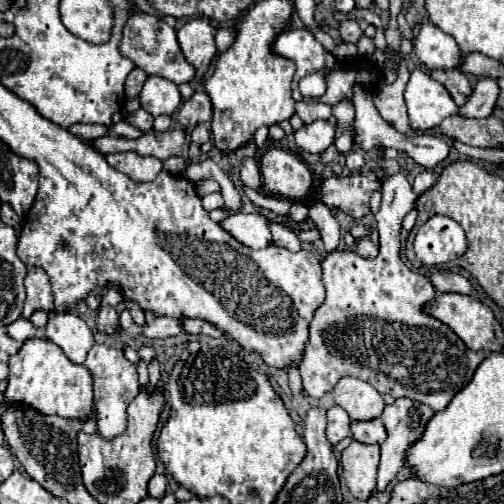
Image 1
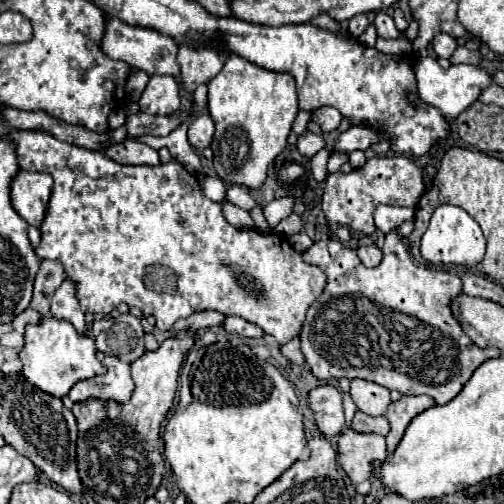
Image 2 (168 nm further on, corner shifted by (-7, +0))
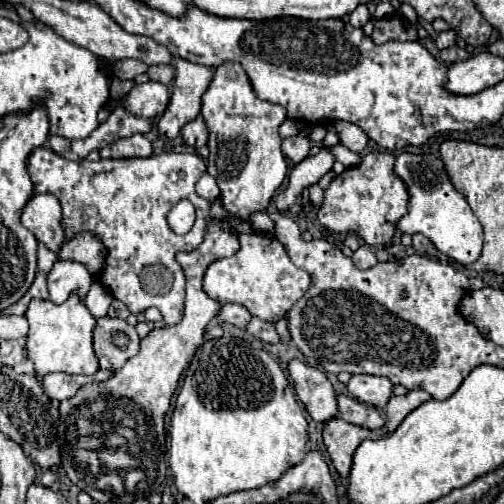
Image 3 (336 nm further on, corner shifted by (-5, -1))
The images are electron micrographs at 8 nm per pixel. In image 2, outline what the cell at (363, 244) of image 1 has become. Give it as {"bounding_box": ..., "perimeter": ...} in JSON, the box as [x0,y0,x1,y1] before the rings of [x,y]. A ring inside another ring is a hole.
{"bounding_box":[356,244,382,268],"perimeter":[[[376,244],[360,246],[356,252],[358,252],[358,256],[360,256],[362,264],[364,264],[364,266],[368,266],[368,268],[378,266],[378,264],[380,264],[380,260],[382,260],[382,252],[380,252],[380,248],[378,248]]]}

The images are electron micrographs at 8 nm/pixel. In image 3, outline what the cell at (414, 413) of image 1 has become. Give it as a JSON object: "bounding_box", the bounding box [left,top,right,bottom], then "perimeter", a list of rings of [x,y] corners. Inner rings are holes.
{"bounding_box":[384,389,430,433],"perimeter":[[[412,389],[402,397],[392,395],[390,401],[386,403],[386,409],[384,409],[386,411],[386,429],[388,429],[388,433],[394,433],[394,429],[404,421],[404,417],[428,399],[430,399],[430,393],[426,393],[424,389]]]}

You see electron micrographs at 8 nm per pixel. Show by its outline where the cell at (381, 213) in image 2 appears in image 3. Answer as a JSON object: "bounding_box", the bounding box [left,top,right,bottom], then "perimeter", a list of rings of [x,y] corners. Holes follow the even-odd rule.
{"bounding_box":[394,151,482,265],"perimeter":[[[402,151],[396,155],[394,173],[404,181],[410,195],[408,213],[398,221],[398,229],[410,235],[426,235],[440,253],[462,265],[470,265],[472,261],[476,261],[482,251],[482,225],[472,213],[464,195],[458,193],[452,185],[442,159],[432,153],[414,155]]]}

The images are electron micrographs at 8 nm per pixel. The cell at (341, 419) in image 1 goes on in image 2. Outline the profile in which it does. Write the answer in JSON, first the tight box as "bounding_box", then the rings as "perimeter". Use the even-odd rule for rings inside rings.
{"bounding_box":[308,386,344,436],"perimeter":[[[320,386],[308,394],[310,410],[324,436],[340,436],[344,432],[342,394],[334,386]]]}

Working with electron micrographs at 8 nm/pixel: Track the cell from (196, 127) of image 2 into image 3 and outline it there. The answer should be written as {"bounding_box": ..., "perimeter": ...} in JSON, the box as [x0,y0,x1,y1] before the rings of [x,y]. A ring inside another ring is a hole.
{"bounding_box":[182,115,208,149],"perimeter":[[[198,115],[194,121],[190,121],[190,123],[186,123],[182,127],[182,141],[186,145],[194,147],[194,149],[198,149],[198,147],[208,143],[208,127],[206,127],[202,115]]]}

